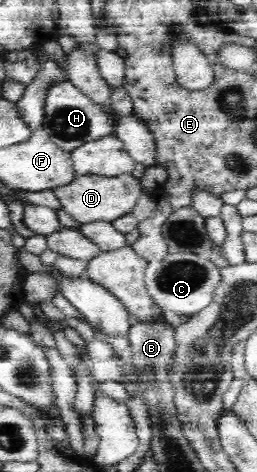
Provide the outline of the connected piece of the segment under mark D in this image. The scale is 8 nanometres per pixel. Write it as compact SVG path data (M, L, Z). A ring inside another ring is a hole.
M130 173L114 177L77 176L70 184L54 188L53 192L60 200L61 208L66 211L66 214L81 224L95 220L112 221L120 216L128 215L139 203L139 197L143 194L140 181Z

